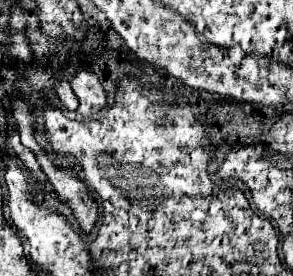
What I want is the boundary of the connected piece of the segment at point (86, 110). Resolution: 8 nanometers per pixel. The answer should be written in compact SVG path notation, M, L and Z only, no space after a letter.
M81 69L73 79L71 79L71 87L73 93L79 99L79 107L77 113L83 117L91 117L97 111L103 109L105 105L105 91L99 83L99 77L91 75L91 71Z

